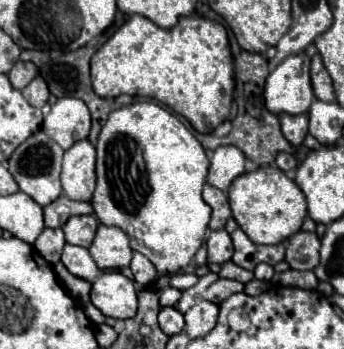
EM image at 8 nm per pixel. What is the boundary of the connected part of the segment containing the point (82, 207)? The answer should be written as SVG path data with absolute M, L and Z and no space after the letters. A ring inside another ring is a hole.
M61 194L55 202L43 208L45 212L45 226L49 228L61 228L71 216L83 216L93 214L93 206L89 202L75 202Z

